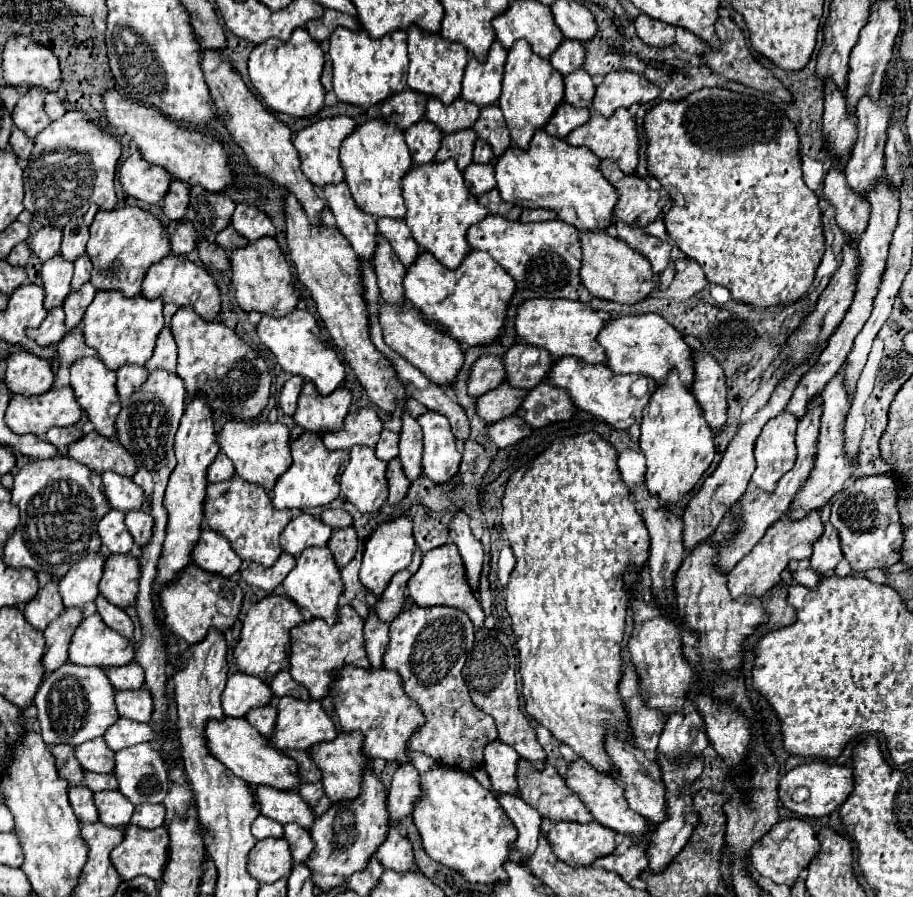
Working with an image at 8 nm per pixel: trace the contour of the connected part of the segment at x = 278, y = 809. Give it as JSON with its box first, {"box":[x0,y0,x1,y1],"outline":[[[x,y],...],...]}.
{"box":[254,788,314,828],"outline":[[[254,788],[262,814],[278,820],[280,824],[294,822],[302,828],[310,828],[314,814],[298,792],[276,792],[276,788]]]}

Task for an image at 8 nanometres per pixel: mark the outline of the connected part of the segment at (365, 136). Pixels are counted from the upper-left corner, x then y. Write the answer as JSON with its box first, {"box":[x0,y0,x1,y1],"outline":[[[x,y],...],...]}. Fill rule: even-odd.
{"box":[340,116,412,218],"outline":[[[392,116],[392,120],[370,118],[364,124],[356,126],[354,132],[342,142],[340,162],[344,168],[344,180],[348,182],[356,204],[364,212],[376,218],[404,218],[406,206],[402,198],[400,178],[410,170],[412,158],[404,142],[404,132],[396,128],[396,116]]]}

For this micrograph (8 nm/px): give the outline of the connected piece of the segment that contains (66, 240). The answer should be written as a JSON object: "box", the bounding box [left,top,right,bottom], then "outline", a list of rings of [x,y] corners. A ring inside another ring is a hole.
{"box":[60,218,88,262],"outline":[[[74,218],[64,226],[64,238],[62,238],[62,250],[60,254],[64,260],[74,262],[78,256],[84,254],[88,242],[88,226],[82,218]]]}

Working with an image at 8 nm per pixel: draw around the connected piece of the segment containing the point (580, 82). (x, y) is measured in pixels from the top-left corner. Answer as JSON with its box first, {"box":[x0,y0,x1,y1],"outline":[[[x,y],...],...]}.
{"box":[564,68,594,108],"outline":[[[584,68],[580,72],[570,72],[568,76],[564,76],[564,86],[566,86],[564,100],[568,104],[576,108],[590,108],[594,98],[594,82],[588,76],[588,72],[584,72]]]}

